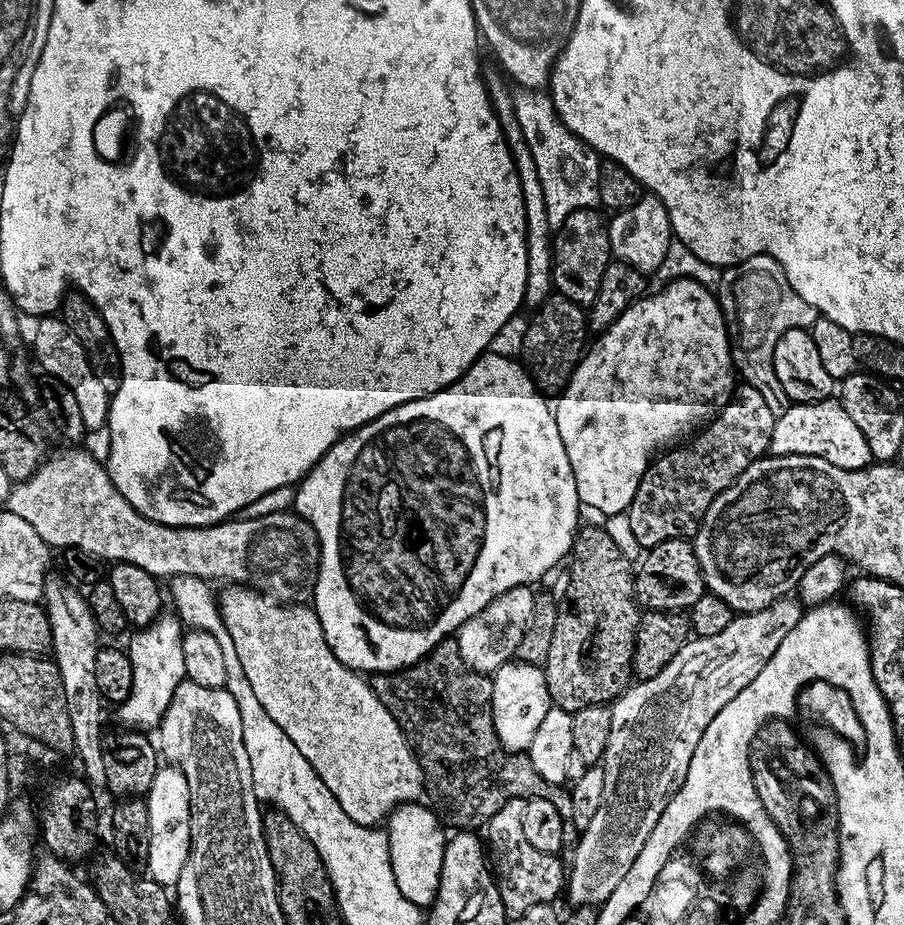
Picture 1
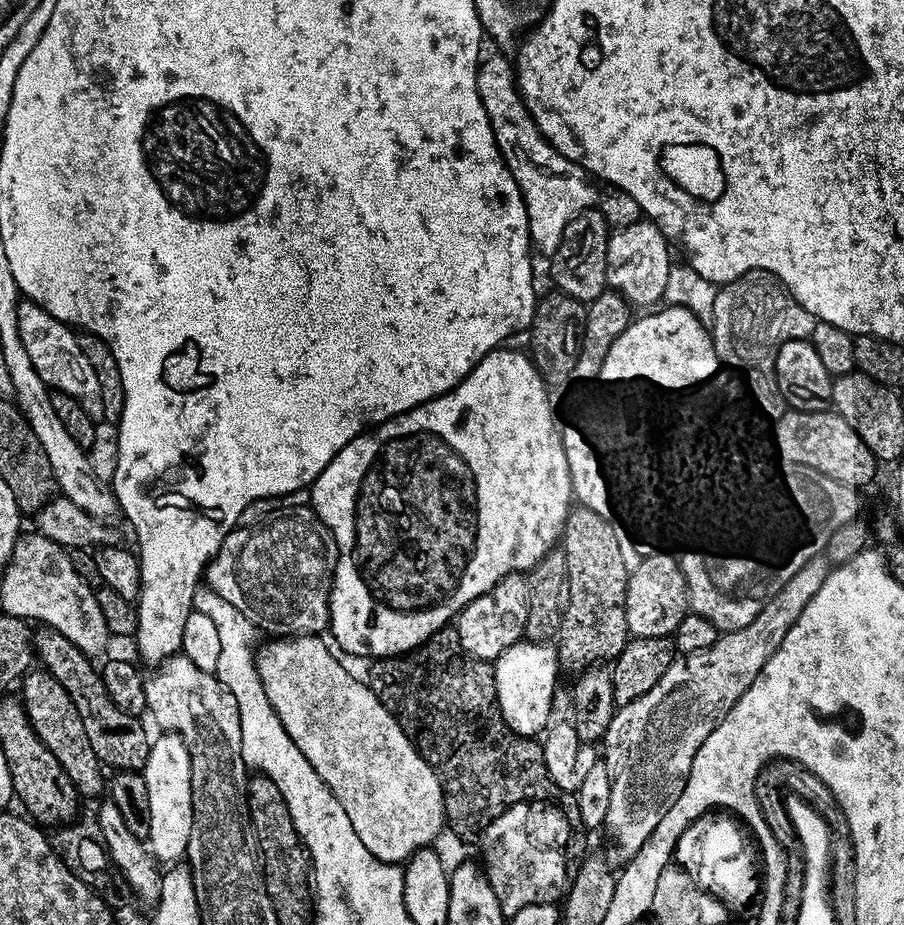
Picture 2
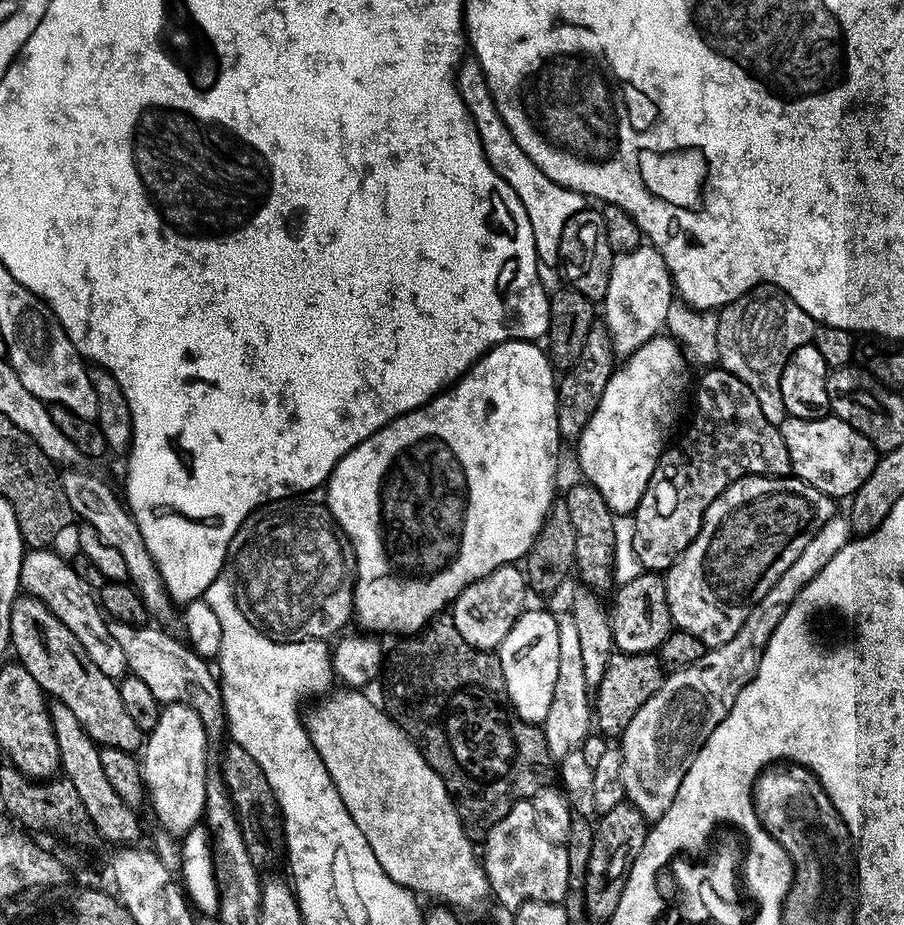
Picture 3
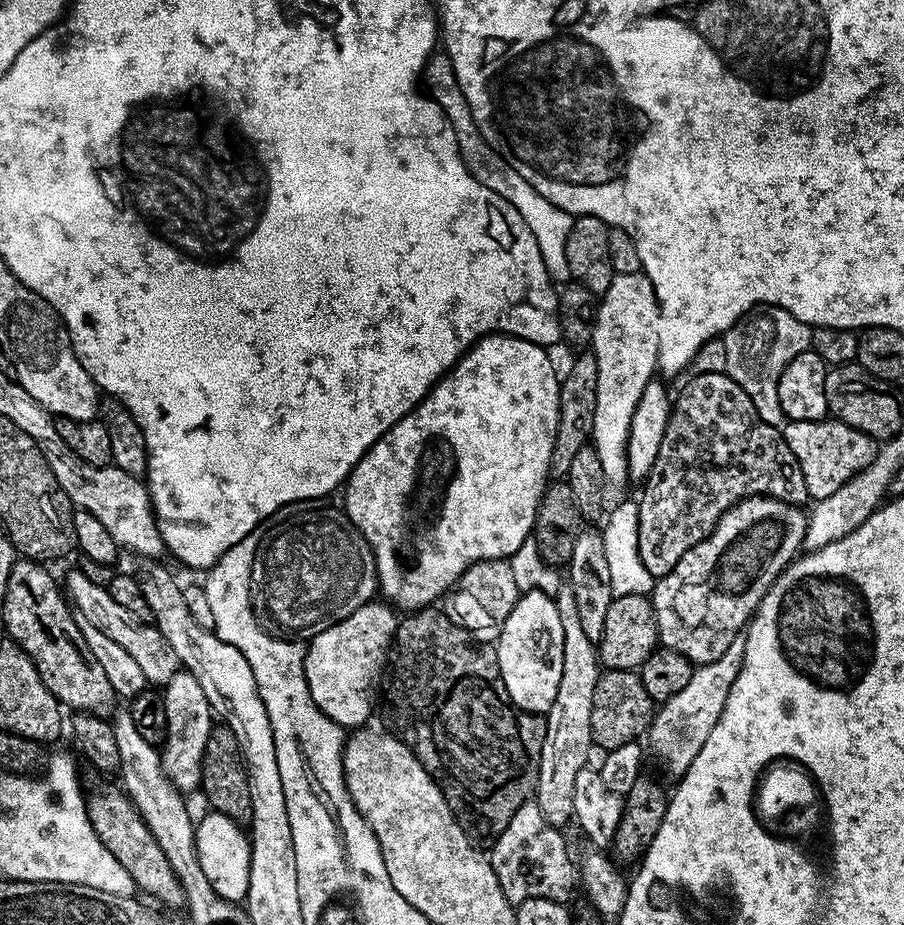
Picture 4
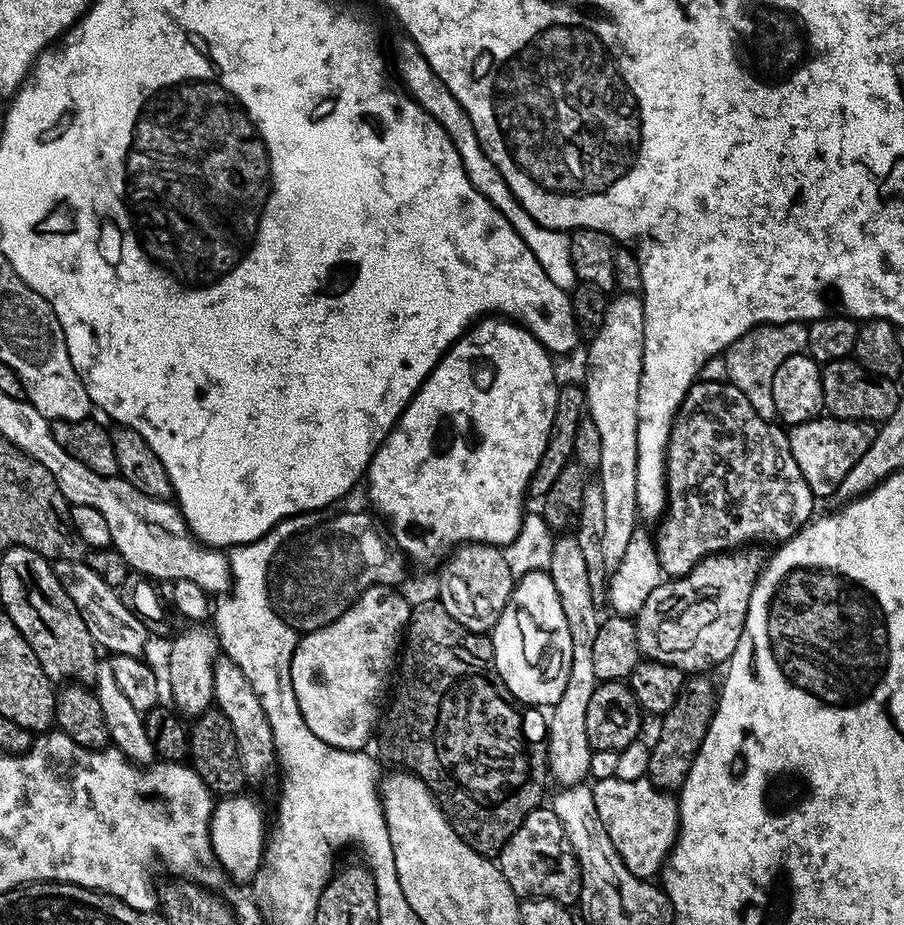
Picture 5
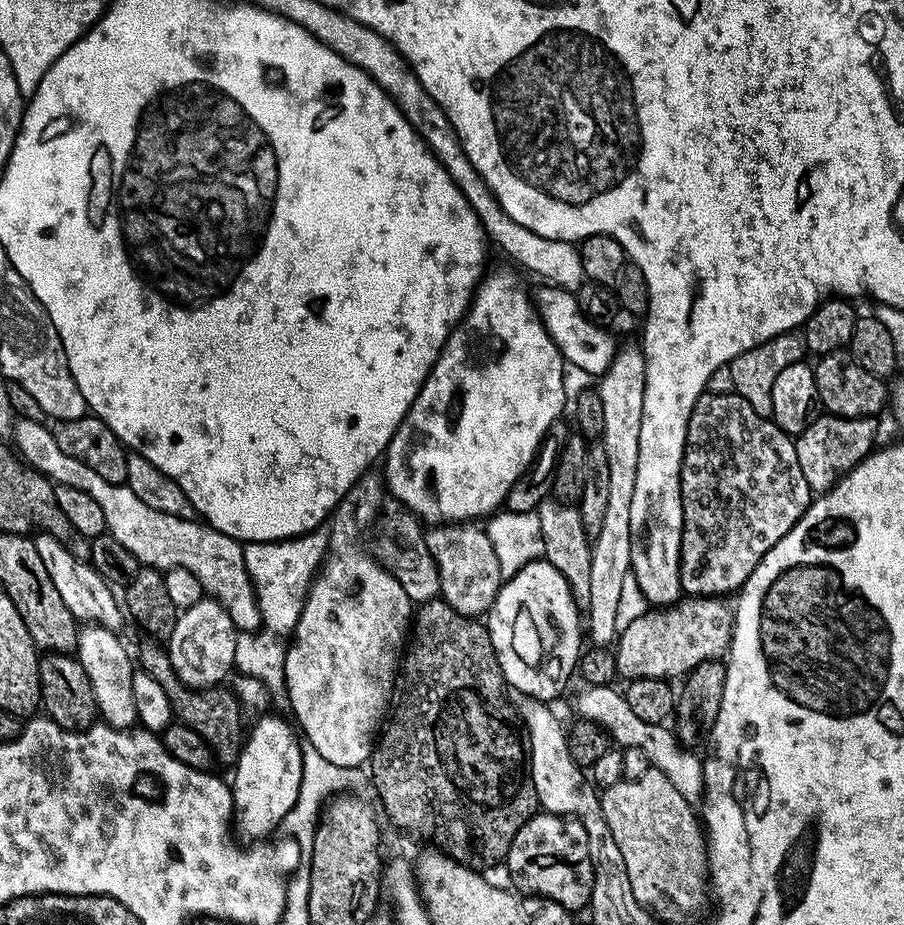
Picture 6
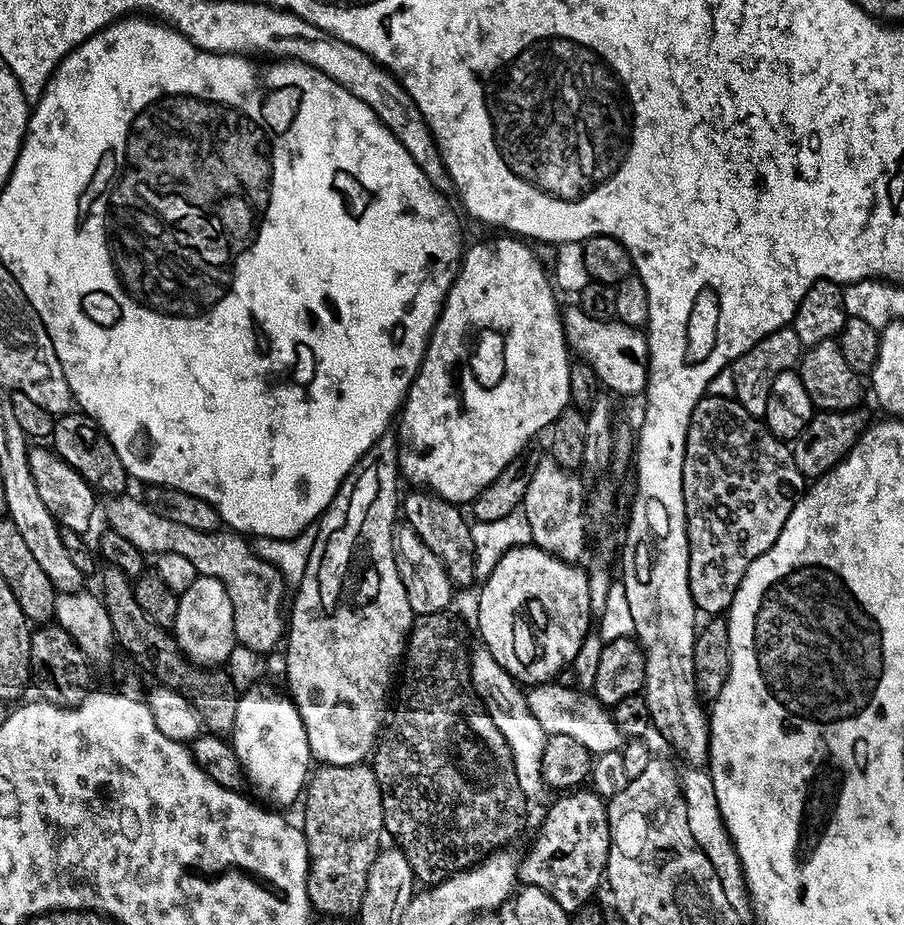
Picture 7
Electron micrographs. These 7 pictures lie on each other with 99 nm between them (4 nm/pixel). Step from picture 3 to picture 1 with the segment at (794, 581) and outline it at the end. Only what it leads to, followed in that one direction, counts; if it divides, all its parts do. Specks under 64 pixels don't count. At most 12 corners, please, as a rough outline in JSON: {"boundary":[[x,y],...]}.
{"boundary":[[733,615],[611,705],[602,806],[566,896],[618,890],[714,714],[798,626]]}

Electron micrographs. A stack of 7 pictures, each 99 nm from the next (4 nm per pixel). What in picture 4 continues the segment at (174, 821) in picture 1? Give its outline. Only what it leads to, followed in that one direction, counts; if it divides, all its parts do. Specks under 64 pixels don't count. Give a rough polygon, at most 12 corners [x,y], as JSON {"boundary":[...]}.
{"boundary":[[198,678],[162,688],[161,768],[175,788],[200,788],[214,713]]}

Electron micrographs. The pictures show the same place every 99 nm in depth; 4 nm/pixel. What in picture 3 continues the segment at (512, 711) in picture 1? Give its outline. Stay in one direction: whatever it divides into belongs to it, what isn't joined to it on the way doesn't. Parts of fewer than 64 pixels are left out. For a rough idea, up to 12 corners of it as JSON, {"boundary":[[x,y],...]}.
{"boundary":[[525,610],[498,655],[513,712],[543,725],[556,616]]}

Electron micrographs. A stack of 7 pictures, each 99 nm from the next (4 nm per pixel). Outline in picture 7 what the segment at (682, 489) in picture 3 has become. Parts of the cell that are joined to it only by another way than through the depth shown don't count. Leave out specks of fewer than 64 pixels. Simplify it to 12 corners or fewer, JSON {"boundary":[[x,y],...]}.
{"boundary":[[737,400],[686,434],[688,585],[724,614],[806,478]]}

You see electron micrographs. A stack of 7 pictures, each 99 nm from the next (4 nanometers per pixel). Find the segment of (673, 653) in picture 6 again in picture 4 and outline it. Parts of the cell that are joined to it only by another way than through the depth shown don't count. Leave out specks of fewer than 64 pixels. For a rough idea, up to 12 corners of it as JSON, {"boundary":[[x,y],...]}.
{"boundary":[[750,496],[650,599],[659,643],[722,658],[809,513]]}

